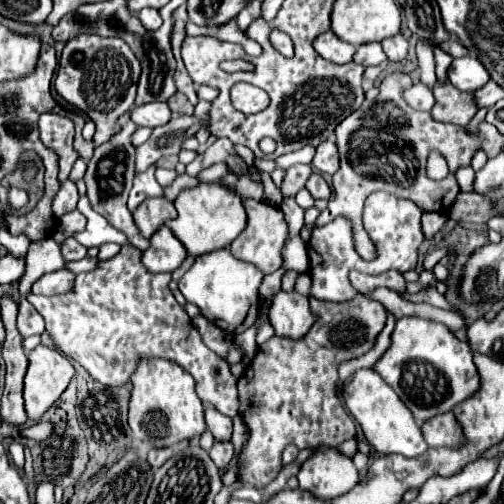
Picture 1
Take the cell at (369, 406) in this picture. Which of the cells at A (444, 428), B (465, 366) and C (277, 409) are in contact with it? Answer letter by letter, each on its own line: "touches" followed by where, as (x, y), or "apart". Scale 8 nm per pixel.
A: touches (423, 437)
B: touches (397, 396)
C: touches (347, 409)

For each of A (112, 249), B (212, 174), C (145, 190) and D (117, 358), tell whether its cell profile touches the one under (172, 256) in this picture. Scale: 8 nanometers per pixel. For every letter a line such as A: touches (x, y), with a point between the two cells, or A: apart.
A: apart
B: apart
C: apart
D: touches (148, 270)

